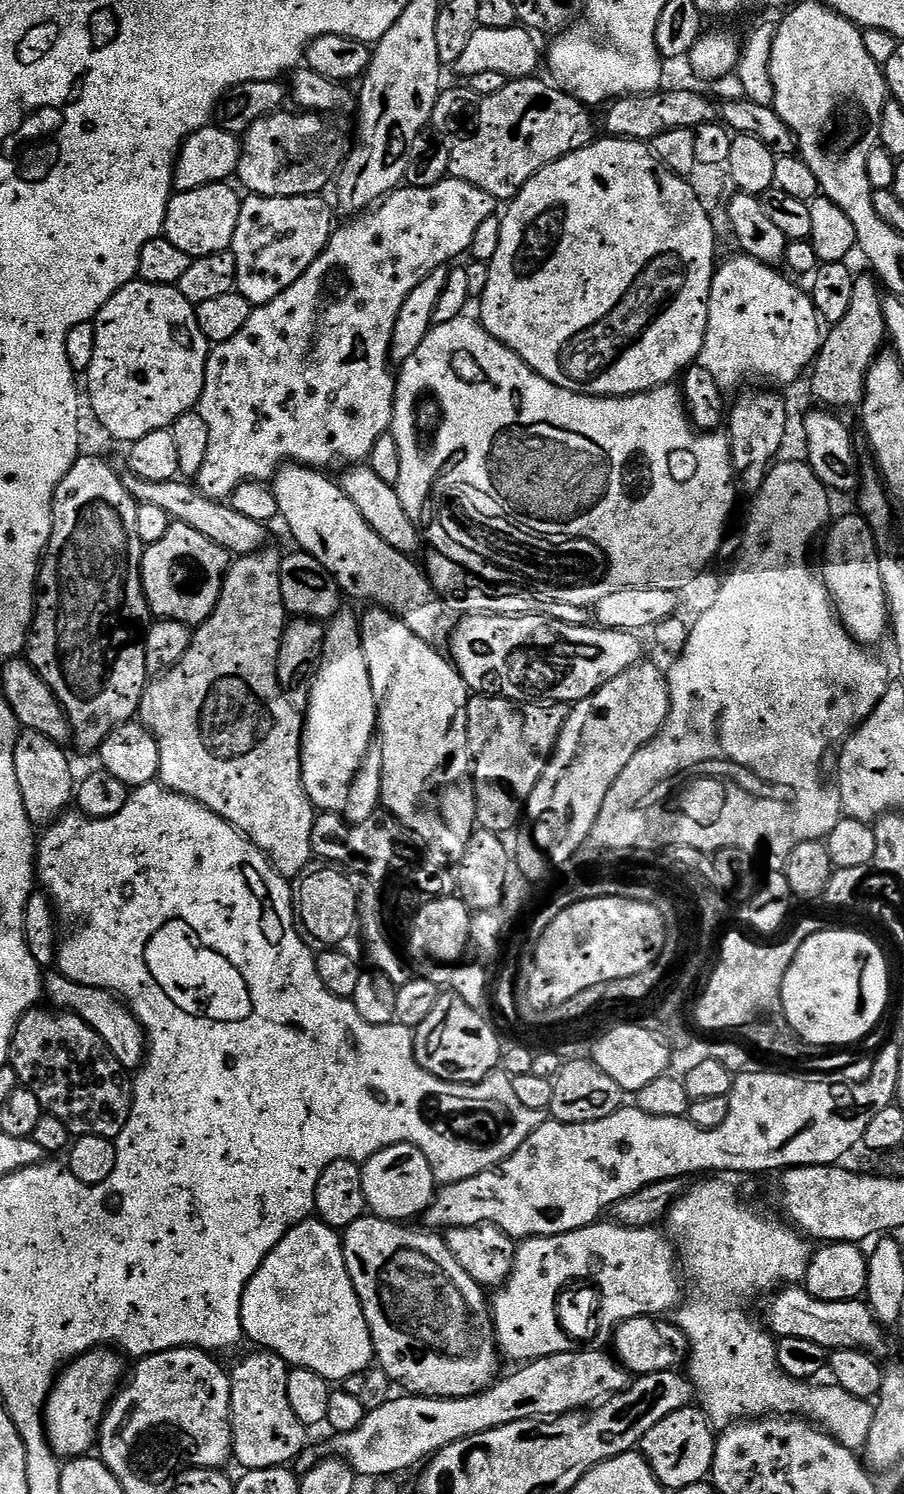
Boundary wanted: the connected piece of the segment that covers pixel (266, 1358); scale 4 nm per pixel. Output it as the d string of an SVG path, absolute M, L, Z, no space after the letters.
M256 1350L253 1356L237 1362L230 1368L232 1378L232 1456L241 1464L241 1469L279 1468L288 1466L309 1447L309 1429L298 1422L298 1414L290 1410L290 1398L286 1394L286 1382L290 1366L281 1356L267 1350Z

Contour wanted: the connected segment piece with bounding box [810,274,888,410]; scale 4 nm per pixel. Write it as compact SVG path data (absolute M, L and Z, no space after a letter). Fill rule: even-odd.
M875 275L856 276L850 307L842 322L831 325L823 337L820 352L810 369L812 376L812 396L825 409L852 408L864 399L864 387L870 366L875 362L886 344L888 331L886 318L882 314L884 296L882 285Z

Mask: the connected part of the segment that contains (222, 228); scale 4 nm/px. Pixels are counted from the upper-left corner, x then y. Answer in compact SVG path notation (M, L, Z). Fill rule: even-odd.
M225 182L223 184L211 184L210 186L198 186L198 190L176 192L166 210L163 239L169 240L174 246L178 246L178 250L182 250L187 256L193 258L229 251L232 247L234 230L238 230L238 214L242 203L241 193L236 193L231 188L232 186L231 183Z

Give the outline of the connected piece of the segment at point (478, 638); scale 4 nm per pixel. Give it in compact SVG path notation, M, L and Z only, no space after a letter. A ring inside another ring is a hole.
M464 616L453 630L446 652L473 693L497 692L505 700L514 700L517 704L551 702L571 706L606 686L606 682L618 678L618 674L641 663L643 656L640 655L644 648L640 645L640 639L635 632L617 632L615 628L599 626L574 626L545 616Z

